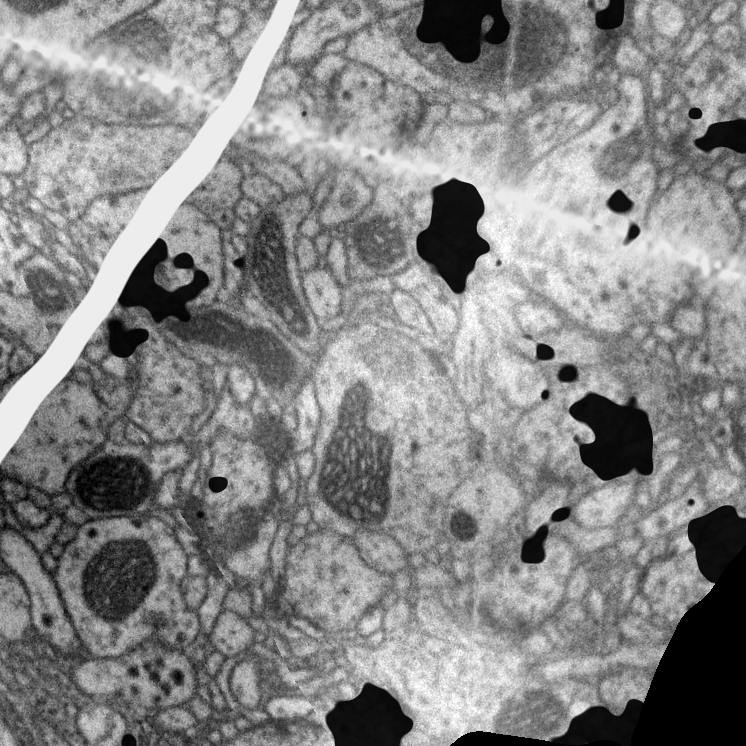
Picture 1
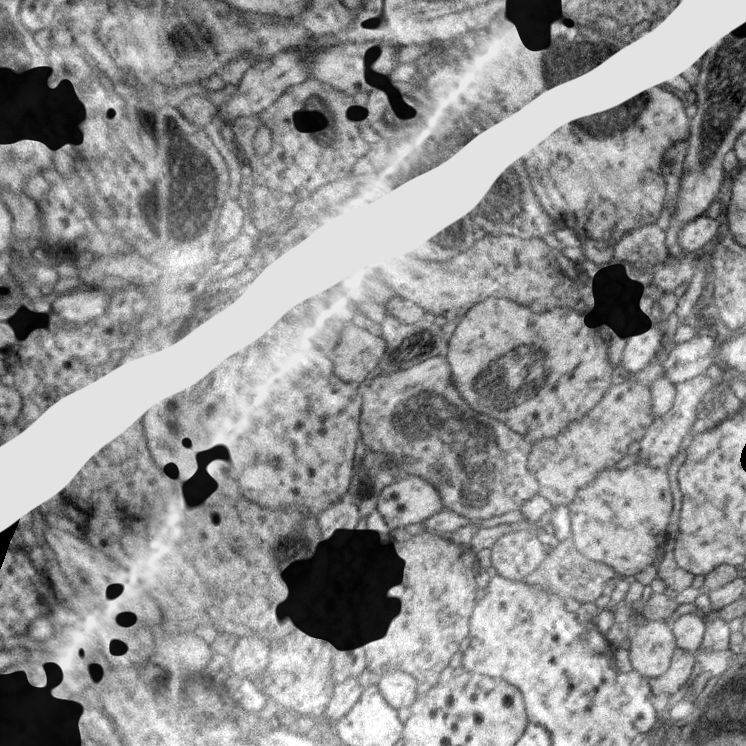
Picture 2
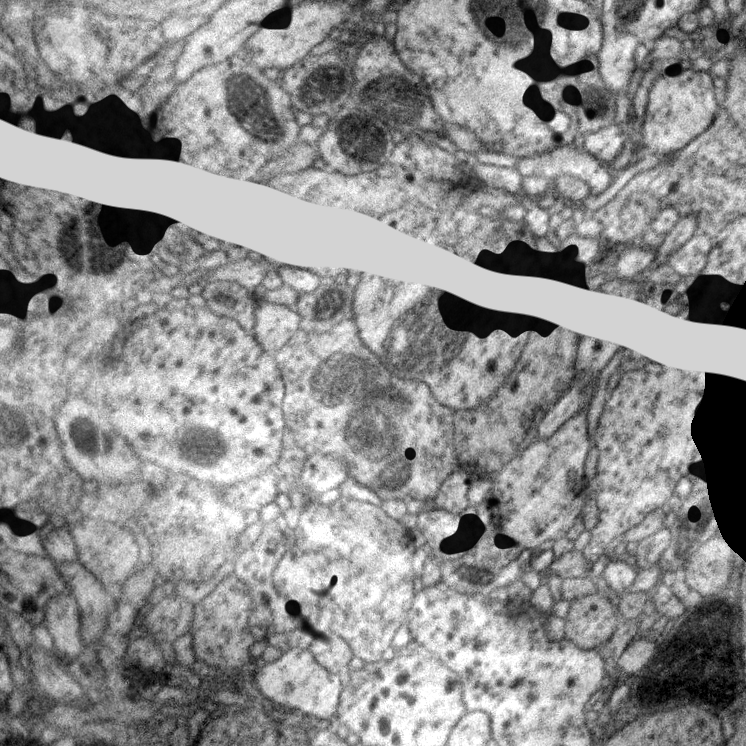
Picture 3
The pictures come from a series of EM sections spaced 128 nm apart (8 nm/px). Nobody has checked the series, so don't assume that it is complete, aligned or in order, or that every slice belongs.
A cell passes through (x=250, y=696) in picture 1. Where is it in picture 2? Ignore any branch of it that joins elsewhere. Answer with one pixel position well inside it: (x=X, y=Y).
(x=369, y=725)

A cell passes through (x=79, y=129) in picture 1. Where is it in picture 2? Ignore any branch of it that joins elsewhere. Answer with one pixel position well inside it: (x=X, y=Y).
(x=529, y=272)

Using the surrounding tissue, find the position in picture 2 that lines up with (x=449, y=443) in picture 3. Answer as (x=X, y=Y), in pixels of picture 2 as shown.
(x=523, y=474)

